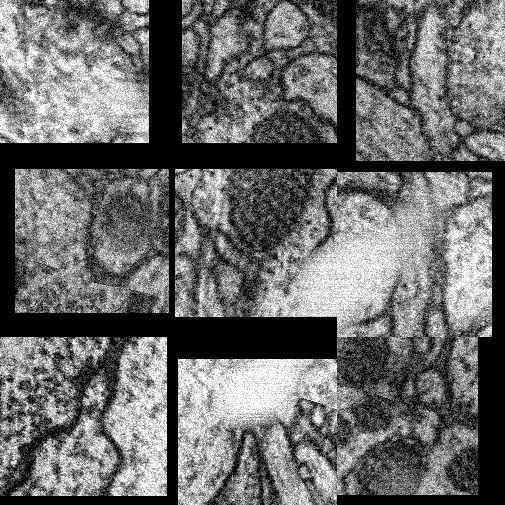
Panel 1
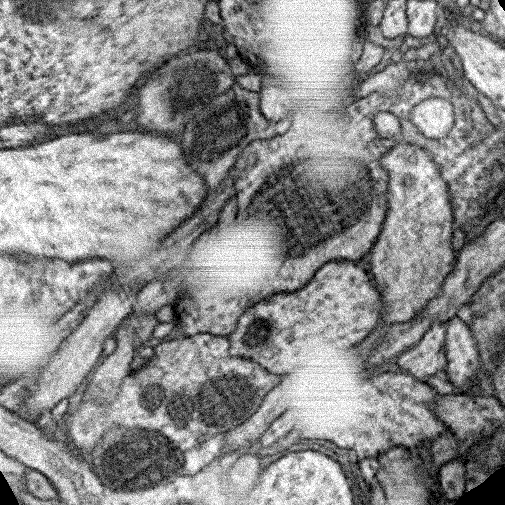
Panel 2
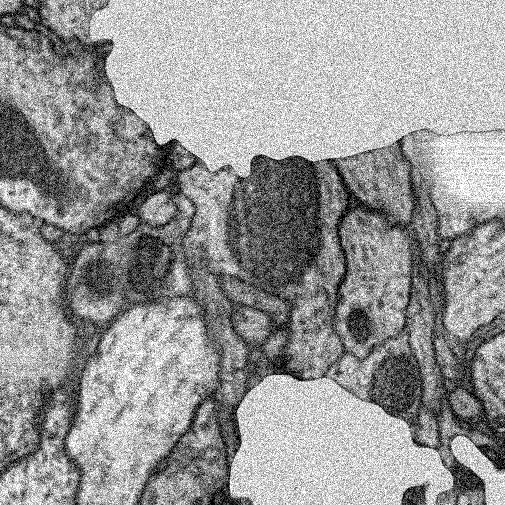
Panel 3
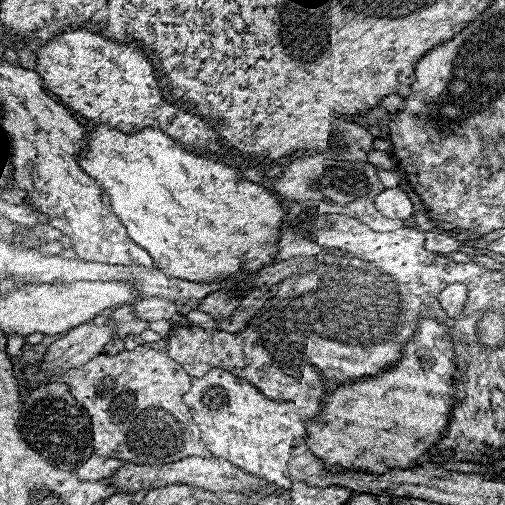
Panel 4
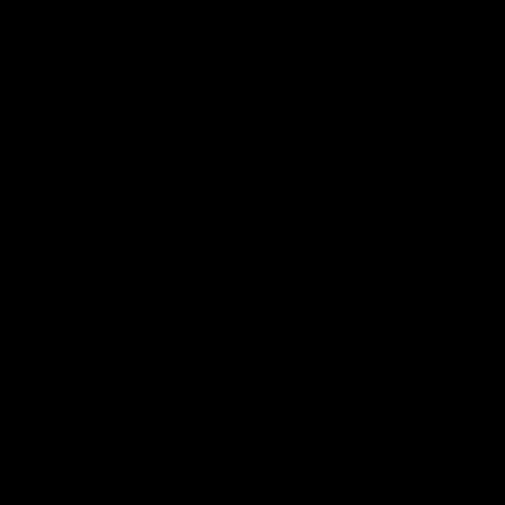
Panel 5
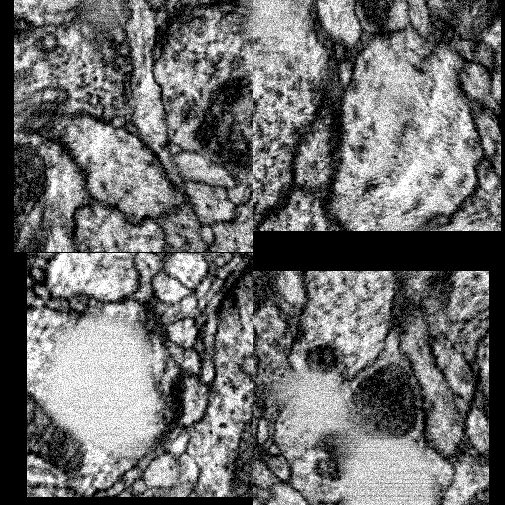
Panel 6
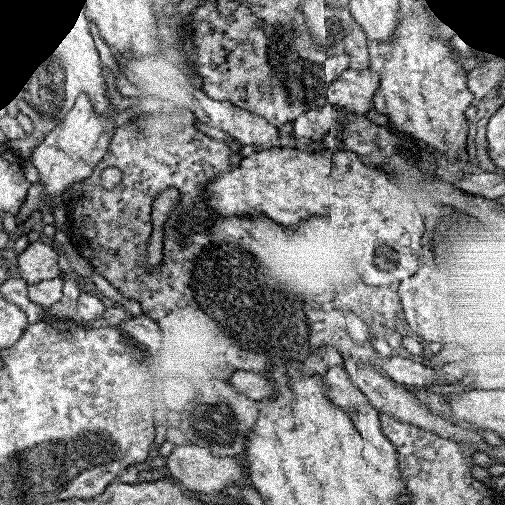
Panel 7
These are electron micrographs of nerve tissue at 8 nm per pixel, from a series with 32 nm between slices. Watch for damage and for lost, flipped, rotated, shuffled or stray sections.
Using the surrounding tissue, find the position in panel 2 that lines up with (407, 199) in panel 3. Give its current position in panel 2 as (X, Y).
(409, 311)

